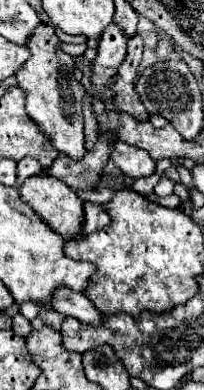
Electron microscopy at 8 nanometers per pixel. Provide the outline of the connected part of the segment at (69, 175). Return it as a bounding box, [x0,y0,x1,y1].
[43,132,113,190]

